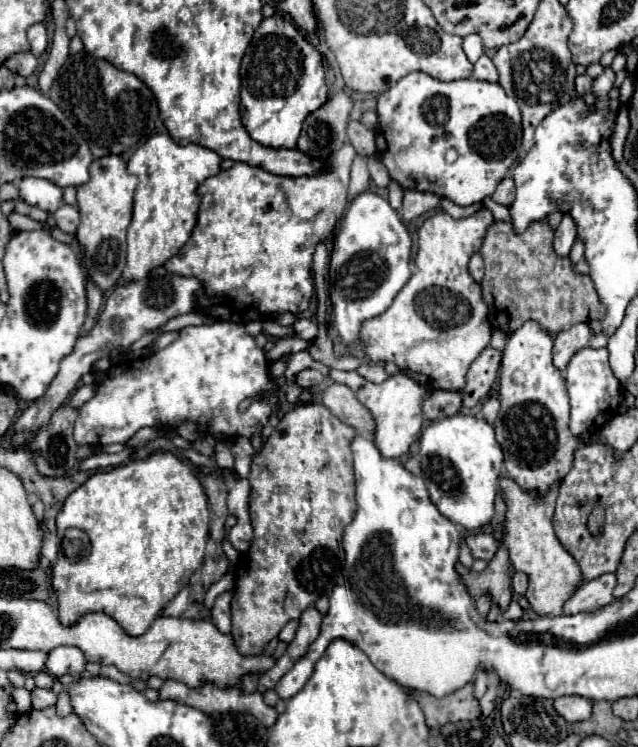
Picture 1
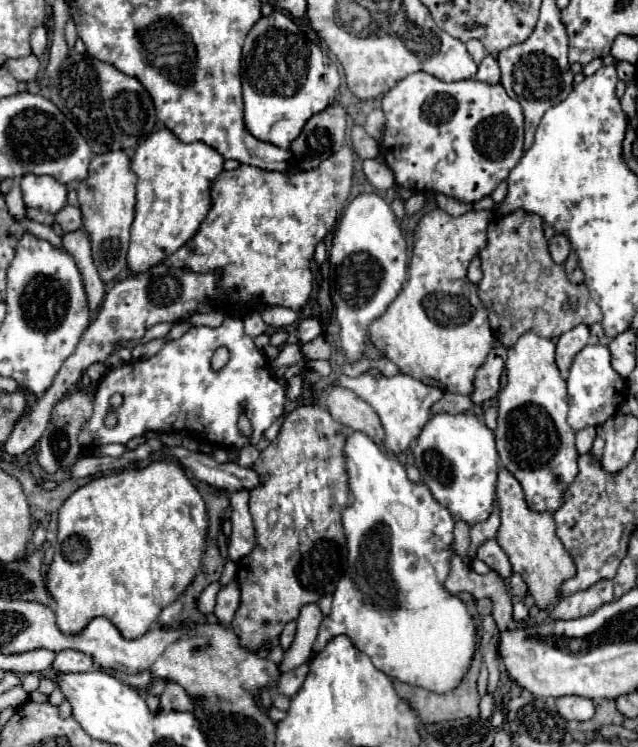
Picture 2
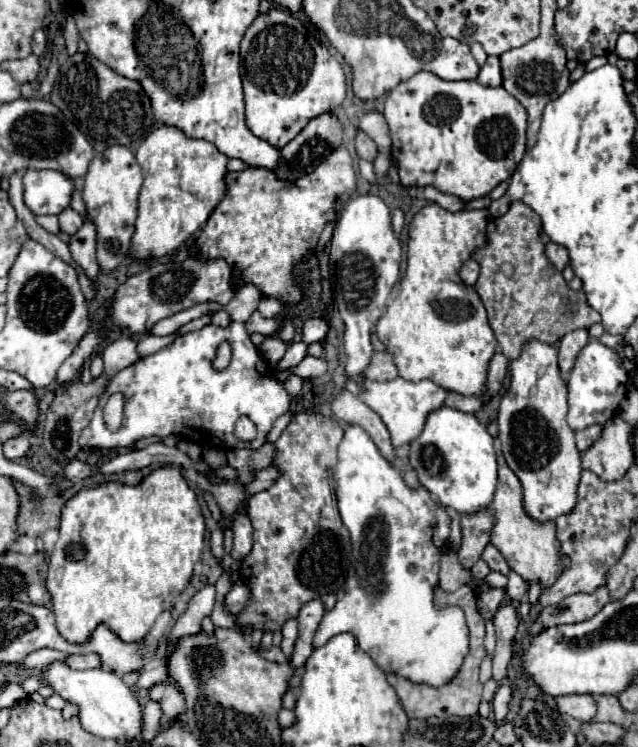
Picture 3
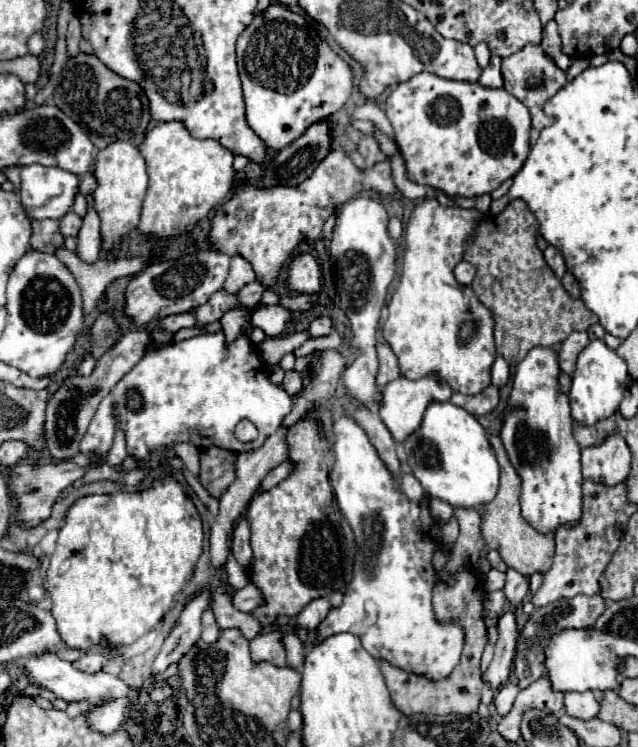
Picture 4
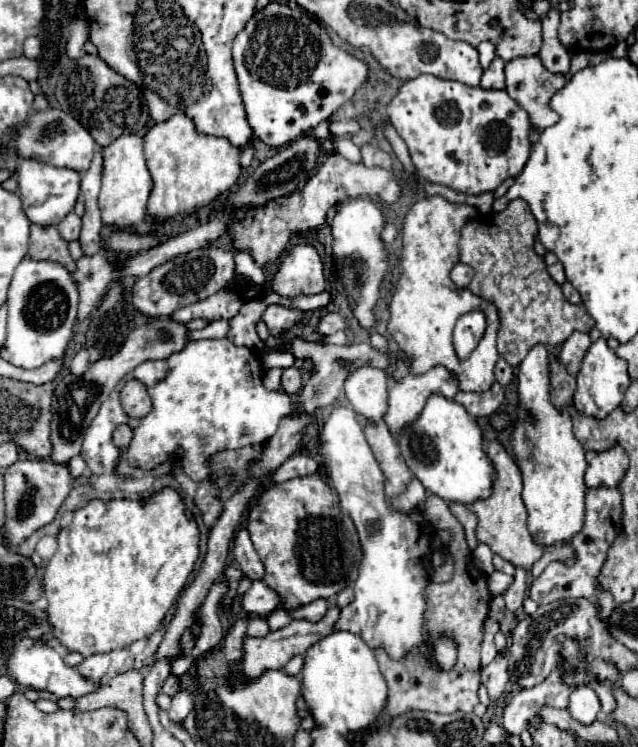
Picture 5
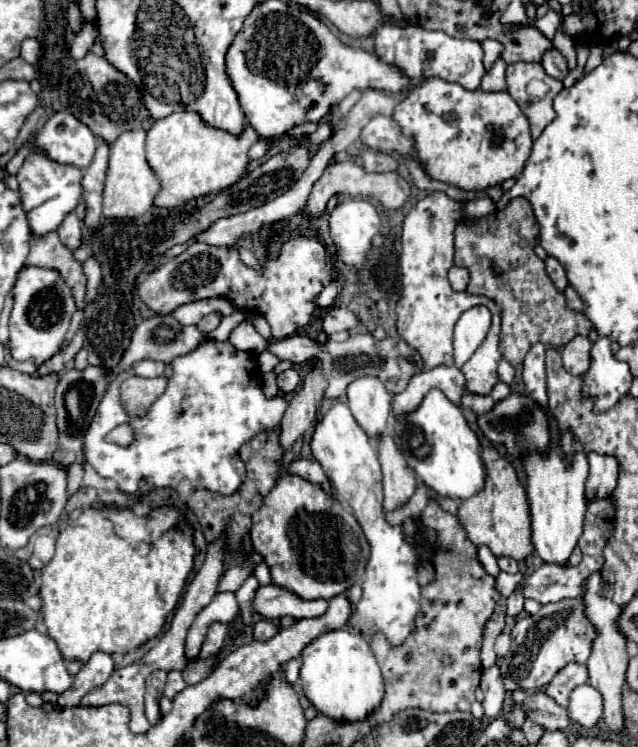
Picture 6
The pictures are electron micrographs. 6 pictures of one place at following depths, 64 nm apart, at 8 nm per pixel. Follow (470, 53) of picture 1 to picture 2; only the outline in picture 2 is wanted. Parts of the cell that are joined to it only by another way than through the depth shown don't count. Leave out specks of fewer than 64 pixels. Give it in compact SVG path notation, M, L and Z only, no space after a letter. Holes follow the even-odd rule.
M472 38L472 40L468 40L468 42L466 42L466 50L468 50L468 54L474 58L474 62L476 62L476 64L486 56L486 50L484 50L482 42L480 42L480 40L476 40L476 38Z

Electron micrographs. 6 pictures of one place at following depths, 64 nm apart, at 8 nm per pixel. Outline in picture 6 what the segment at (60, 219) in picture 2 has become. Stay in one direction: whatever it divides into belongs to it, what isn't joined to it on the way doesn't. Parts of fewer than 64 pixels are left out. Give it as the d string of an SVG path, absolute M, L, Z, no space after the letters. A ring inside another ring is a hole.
M70 212L64 218L64 222L58 226L58 236L60 236L64 246L74 250L74 248L78 248L83 243L82 232L80 230L82 230L82 224L80 224L76 212Z

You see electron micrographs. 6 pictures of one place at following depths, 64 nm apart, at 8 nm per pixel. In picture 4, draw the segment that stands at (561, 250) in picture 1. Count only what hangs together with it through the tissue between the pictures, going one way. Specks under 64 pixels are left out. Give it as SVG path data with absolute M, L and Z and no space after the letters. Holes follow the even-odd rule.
M548 246L548 248L544 250L544 258L546 258L548 266L554 270L554 274L556 274L558 278L562 278L564 272L566 272L566 262L564 262L564 256L560 254L560 250L556 250L554 246Z

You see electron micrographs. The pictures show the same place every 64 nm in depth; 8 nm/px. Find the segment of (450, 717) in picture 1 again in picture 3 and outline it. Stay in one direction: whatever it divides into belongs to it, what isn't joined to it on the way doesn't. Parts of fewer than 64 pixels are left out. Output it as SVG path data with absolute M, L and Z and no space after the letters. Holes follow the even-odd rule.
M458 588L456 592L444 592L444 590L436 590L436 604L438 606L444 606L444 604L456 604L464 610L466 614L466 622L468 622L468 628L470 628L470 654L466 656L464 660L464 666L460 668L460 672L456 674L456 678L442 686L442 688L432 688L432 686L426 686L426 684L414 684L414 682L408 682L396 674L388 674L388 682L390 686L396 690L404 710L408 712L410 718L430 718L430 716L436 716L436 718L448 718L448 716L476 716L478 714L478 704L482 700L482 684L478 682L478 668L486 656L484 652L484 646L482 646L482 640L484 640L484 618L478 614L478 608L476 608L476 600L478 600L478 594L472 590L472 588Z

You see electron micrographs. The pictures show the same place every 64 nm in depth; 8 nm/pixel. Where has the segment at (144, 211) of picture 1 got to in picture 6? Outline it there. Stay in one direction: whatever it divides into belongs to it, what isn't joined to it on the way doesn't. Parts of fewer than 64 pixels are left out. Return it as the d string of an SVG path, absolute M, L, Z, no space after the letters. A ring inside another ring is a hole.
M196 112L170 114L156 120L146 136L146 160L160 178L160 192L154 198L158 208L176 208L192 198L224 190L236 184L248 164L248 148L258 140L252 126L246 126L242 136L232 136L224 130L208 128Z

